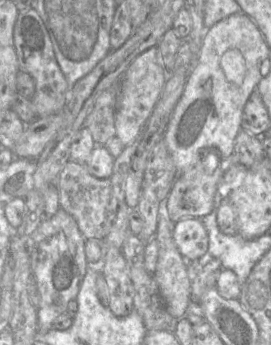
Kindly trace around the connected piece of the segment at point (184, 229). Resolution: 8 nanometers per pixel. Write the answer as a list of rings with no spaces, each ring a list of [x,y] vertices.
[[[187,217],[174,225],[174,242],[184,259],[205,260],[209,257],[209,238],[201,218]]]

